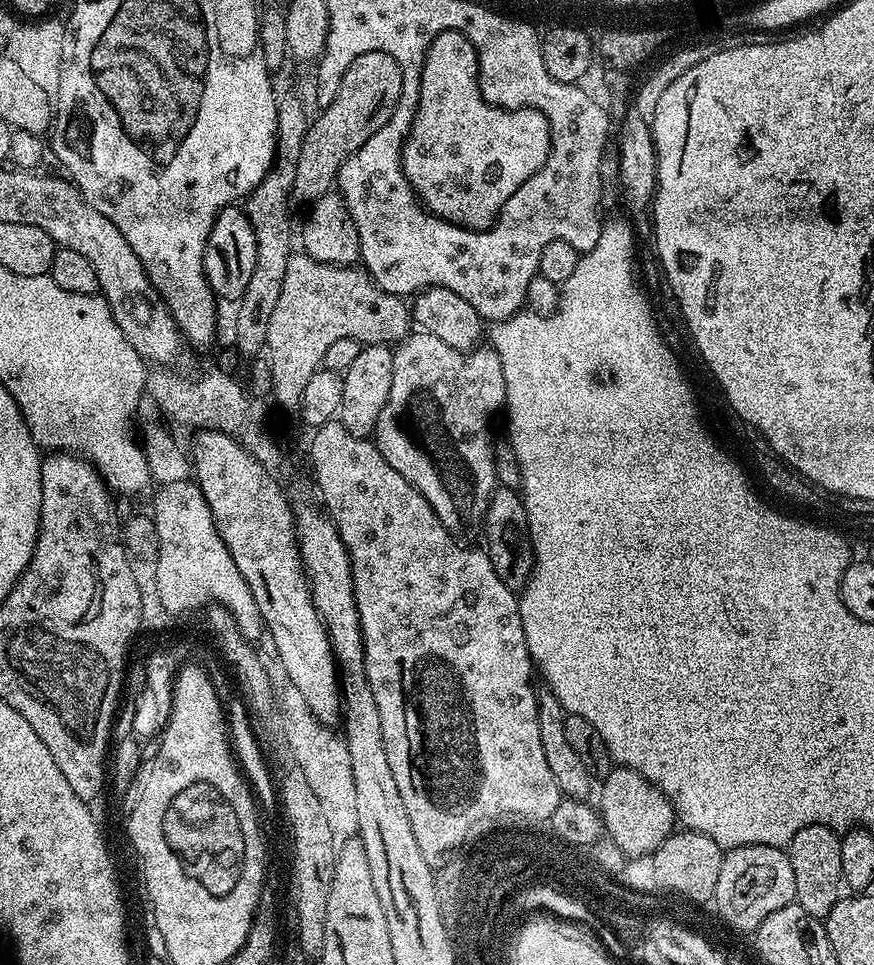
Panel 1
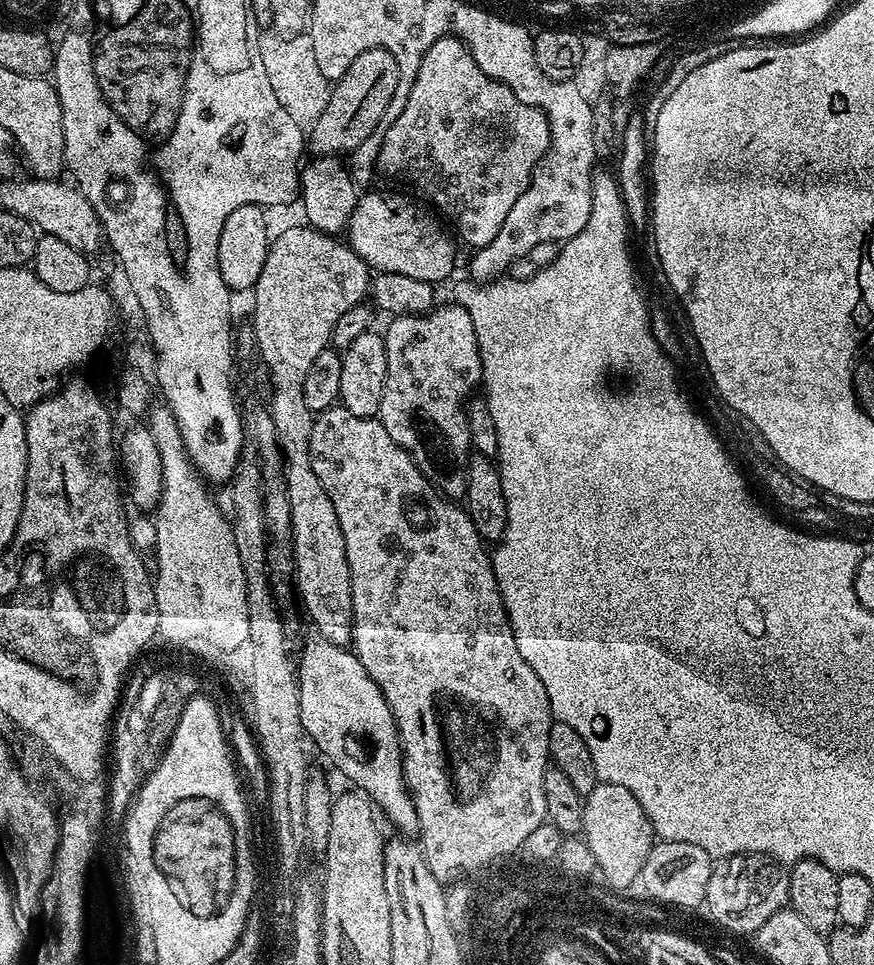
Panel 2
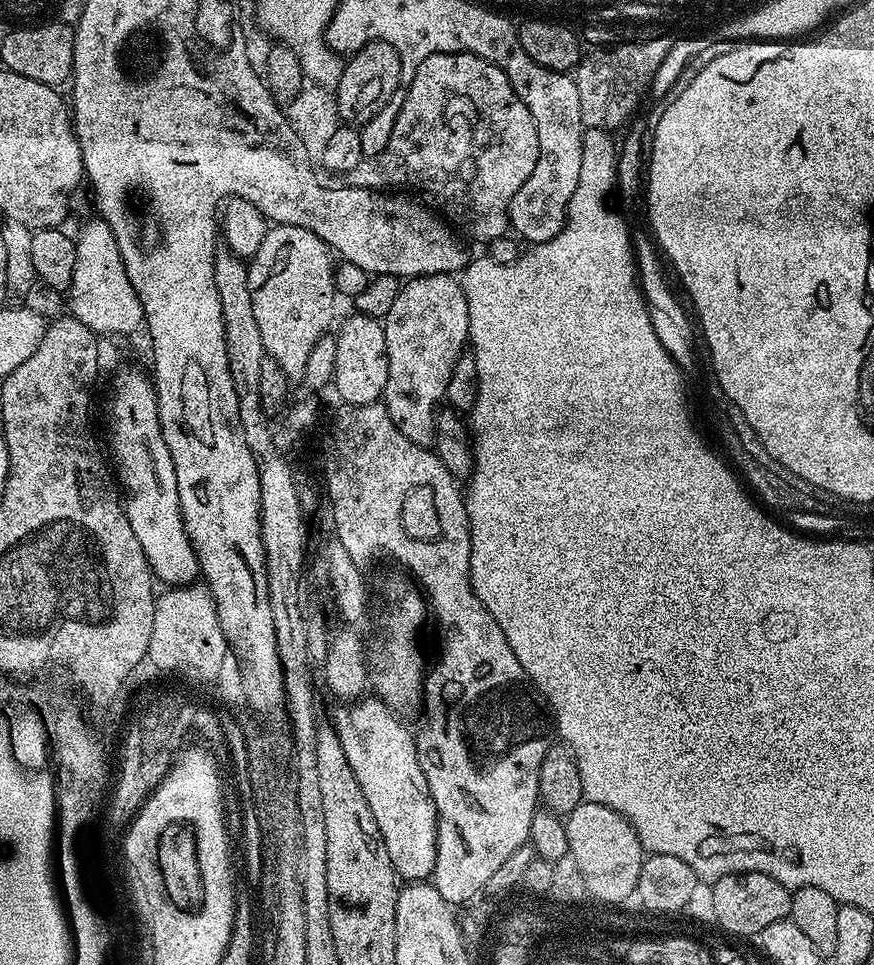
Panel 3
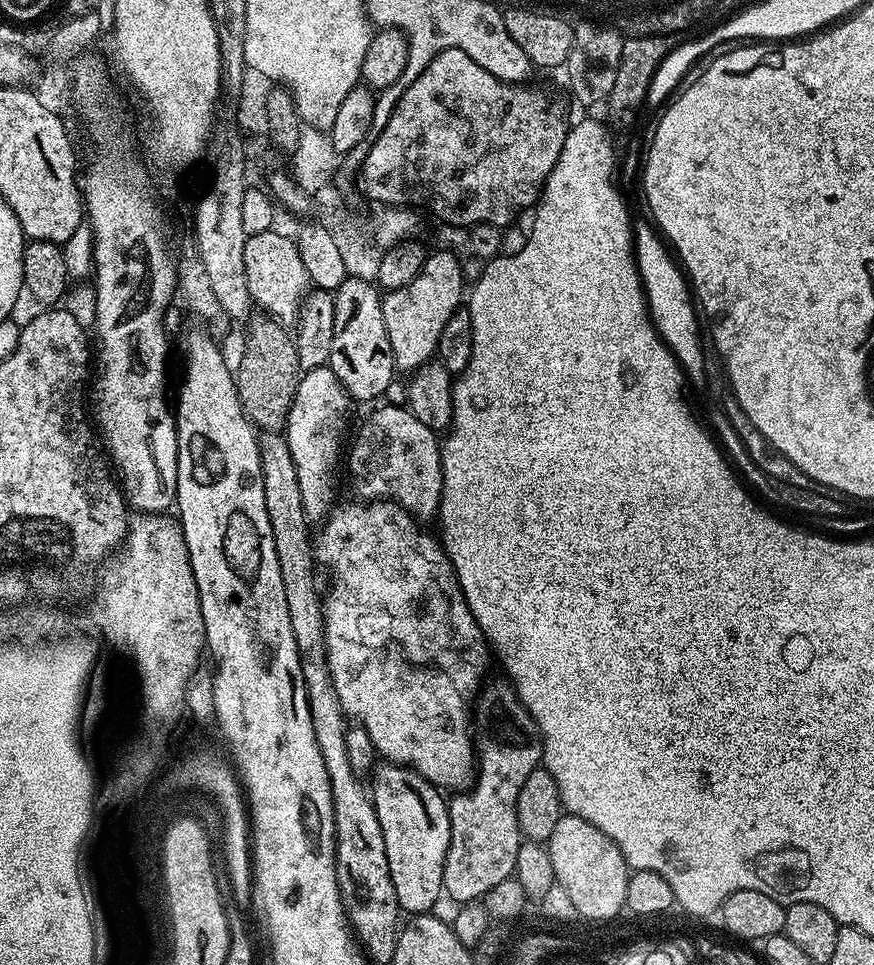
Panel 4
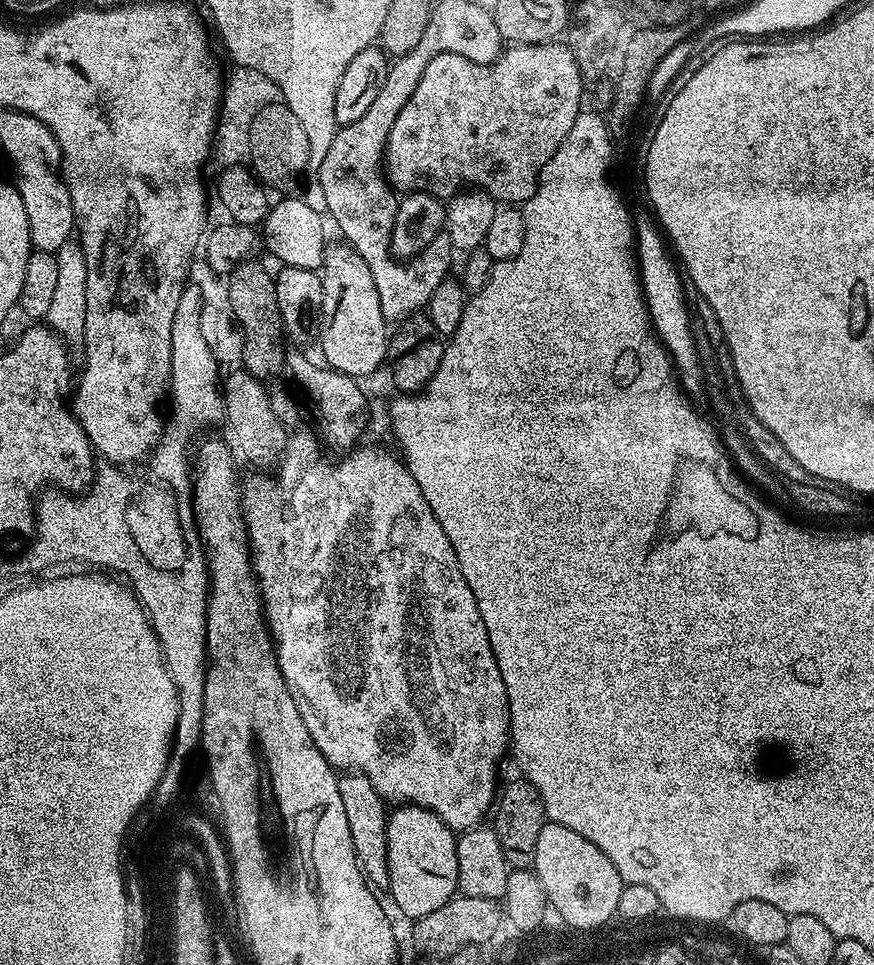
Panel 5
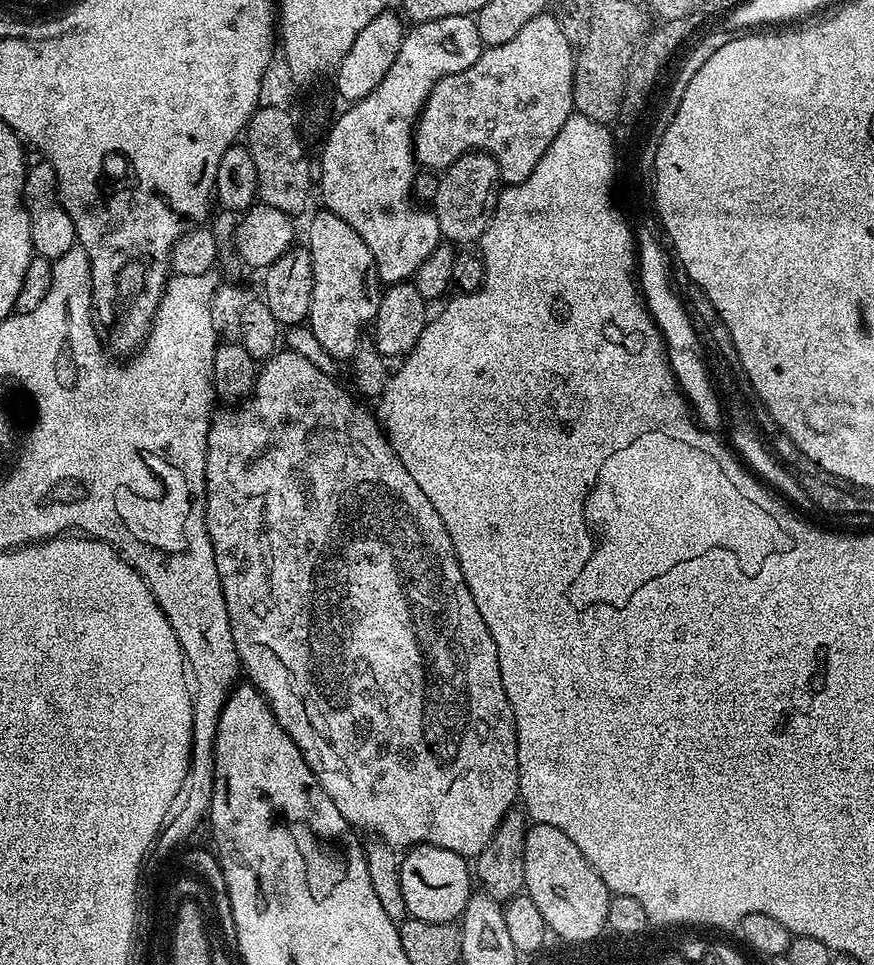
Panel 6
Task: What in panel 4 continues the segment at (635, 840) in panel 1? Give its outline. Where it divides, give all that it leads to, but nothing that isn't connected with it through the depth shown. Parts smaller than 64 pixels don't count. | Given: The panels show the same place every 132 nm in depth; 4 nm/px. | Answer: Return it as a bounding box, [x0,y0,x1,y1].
[546,814,630,916]

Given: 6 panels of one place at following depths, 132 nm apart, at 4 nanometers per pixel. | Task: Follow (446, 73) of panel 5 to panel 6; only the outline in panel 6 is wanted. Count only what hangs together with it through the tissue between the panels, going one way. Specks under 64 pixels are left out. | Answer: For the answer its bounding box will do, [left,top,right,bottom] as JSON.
[412,14,576,185]

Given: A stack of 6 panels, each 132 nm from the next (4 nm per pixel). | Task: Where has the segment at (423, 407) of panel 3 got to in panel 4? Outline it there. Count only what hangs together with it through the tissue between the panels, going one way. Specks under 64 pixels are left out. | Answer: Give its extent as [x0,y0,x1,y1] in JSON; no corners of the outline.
[381,252,465,374]

